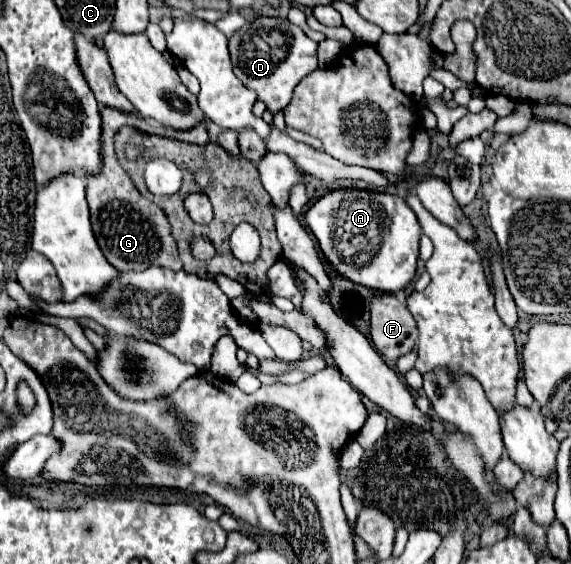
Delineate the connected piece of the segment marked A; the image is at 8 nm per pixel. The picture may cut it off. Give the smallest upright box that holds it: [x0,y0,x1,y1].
[303,190,421,294]

